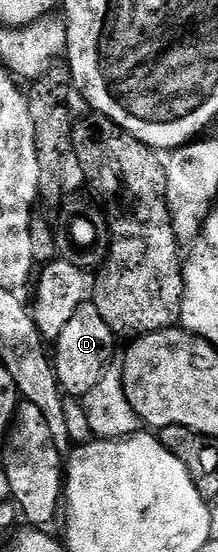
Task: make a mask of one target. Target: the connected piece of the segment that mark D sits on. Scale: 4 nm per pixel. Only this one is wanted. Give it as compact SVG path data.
M91 303L81 305L79 311L71 315L67 327L63 327L63 331L57 336L57 353L55 349L51 357L53 370L57 373L57 384L68 396L78 399L88 397L114 360L113 341L115 342L115 334L111 327L103 323L103 315L99 315L99 311Z

